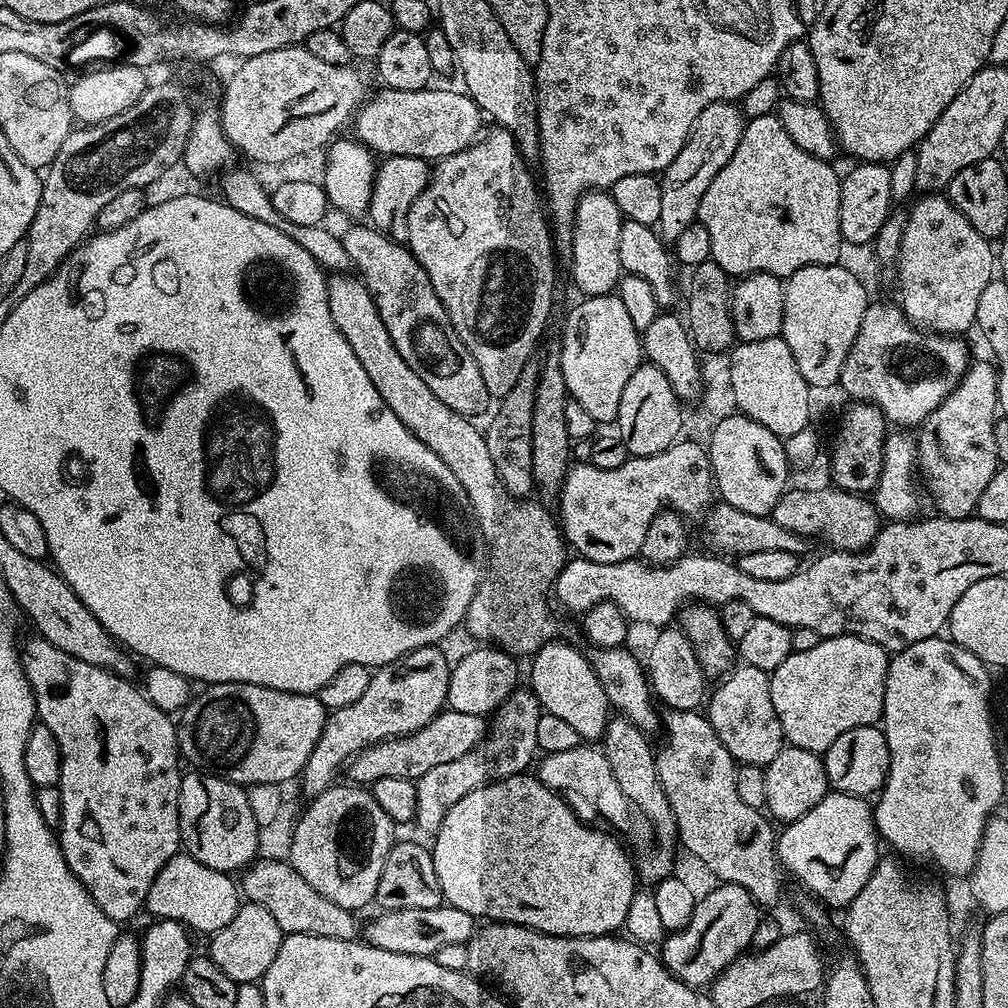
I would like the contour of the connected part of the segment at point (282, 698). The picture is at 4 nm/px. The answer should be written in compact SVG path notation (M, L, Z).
M209 684L203 689L205 692L200 697L193 699L191 703L183 709L181 720L178 720L178 739L180 741L180 755L185 761L188 760L193 769L208 770L212 769L215 775L222 776L229 780L232 784L241 786L251 786L256 784L277 784L279 786L286 785L287 780L292 780L301 775L306 766L306 762L310 758L310 754L314 754L314 746L318 746L318 738L322 734L325 722L328 721L329 709L324 708L324 704L319 699L319 695L311 692L283 692L282 690L274 690L266 686L258 686L257 684Z

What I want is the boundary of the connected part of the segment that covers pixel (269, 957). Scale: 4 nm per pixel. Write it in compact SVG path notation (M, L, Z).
M244 902L241 903L238 914L234 914L234 918L230 918L230 922L222 926L222 930L211 933L210 955L212 961L218 966L218 970L225 971L235 984L254 984L263 981L266 970L270 970L270 962L274 962L274 954L278 954L278 946L284 940L285 935L278 926L274 914L270 914L270 910L266 910L260 904Z

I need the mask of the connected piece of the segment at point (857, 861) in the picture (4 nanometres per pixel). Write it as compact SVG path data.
M829 791L814 810L806 810L802 818L787 821L783 828L784 833L781 831L776 837L776 859L781 869L812 895L809 897L829 909L847 909L882 859L874 808L863 796Z

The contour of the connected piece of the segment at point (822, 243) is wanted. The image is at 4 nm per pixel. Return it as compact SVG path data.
M779 115L748 120L734 158L718 170L714 182L702 194L698 223L706 226L706 234L710 234L711 260L722 266L730 278L753 276L755 272L787 278L806 266L837 263L842 249L838 222L841 177L838 172L836 176L832 167L829 161L814 158L797 146L782 126Z

